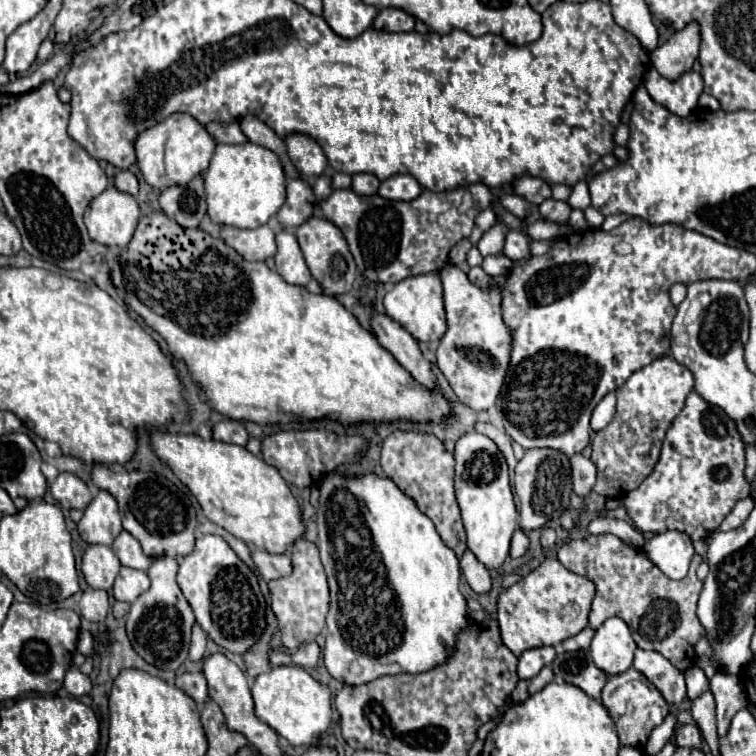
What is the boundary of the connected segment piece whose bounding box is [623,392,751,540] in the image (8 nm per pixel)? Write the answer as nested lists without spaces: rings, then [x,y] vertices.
[[[691,392],[665,434],[653,472],[639,488],[631,490],[623,502],[641,532],[661,534],[665,530],[677,530],[691,540],[703,540],[709,532],[717,530],[741,498],[751,494],[743,470],[745,446],[735,422],[721,408],[705,402],[697,392]]]

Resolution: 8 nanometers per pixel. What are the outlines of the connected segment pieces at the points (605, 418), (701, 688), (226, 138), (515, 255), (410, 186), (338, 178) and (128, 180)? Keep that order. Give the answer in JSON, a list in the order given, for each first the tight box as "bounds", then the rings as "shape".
[{"bounds":[591,392,615,432],"shape":[[[615,392],[607,394],[593,410],[593,416],[591,416],[591,428],[597,432],[597,430],[603,430],[611,418],[615,414]]]},{"bounds":[685,666,709,700],"shape":[[[691,666],[691,670],[685,670],[685,682],[687,682],[687,698],[689,700],[695,700],[703,692],[709,690],[709,680],[699,666]]]},{"bounds":[207,122,249,144],"shape":[[[211,122],[211,124],[207,124],[207,130],[221,144],[245,144],[245,142],[249,142],[249,138],[243,134],[243,130],[241,130],[241,126],[237,122],[233,122],[233,124]]]},{"bounds":[505,232,529,260],"shape":[[[509,232],[505,240],[505,256],[511,260],[523,260],[529,256],[529,238],[523,232]]]},{"bounds":[379,174,421,200],"shape":[[[395,174],[381,182],[379,196],[387,200],[413,200],[421,194],[421,184],[411,174]]]},{"bounds":[331,172,351,190],"shape":[[[333,172],[331,174],[331,188],[339,190],[339,188],[351,188],[351,176],[343,174],[343,172]]]},{"bounds":[115,170,139,196],"shape":[[[121,170],[115,176],[115,188],[121,190],[121,192],[127,192],[127,194],[137,196],[137,192],[139,192],[139,180],[137,180],[137,176],[133,172]]]}]

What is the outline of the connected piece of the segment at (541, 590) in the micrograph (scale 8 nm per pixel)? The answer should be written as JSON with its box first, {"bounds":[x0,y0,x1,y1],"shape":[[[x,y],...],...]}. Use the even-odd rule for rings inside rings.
{"bounds":[497,558,595,656],"shape":[[[545,558],[539,568],[515,582],[497,598],[497,622],[503,644],[521,656],[525,650],[555,646],[587,628],[587,616],[595,596],[595,584],[567,570],[557,558]]]}

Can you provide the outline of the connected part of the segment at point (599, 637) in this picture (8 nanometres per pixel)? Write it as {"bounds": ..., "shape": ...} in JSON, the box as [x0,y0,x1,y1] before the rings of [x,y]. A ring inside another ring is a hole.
{"bounds":[589,618,635,676],"shape":[[[609,618],[595,630],[589,652],[595,666],[611,676],[631,668],[635,650],[629,626],[621,618]]]}

